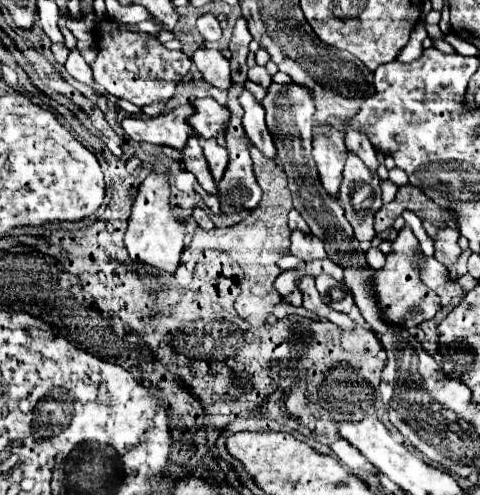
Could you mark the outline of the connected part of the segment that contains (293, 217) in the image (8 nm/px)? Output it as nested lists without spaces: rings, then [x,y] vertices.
[[[292,209],[288,217],[289,217],[288,225],[291,231],[298,229],[303,231],[304,233],[310,232],[309,226],[307,225],[307,223],[297,210]]]

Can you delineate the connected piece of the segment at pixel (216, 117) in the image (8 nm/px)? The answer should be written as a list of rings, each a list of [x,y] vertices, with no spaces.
[[[196,98],[192,100],[192,106],[194,112],[186,118],[188,126],[196,132],[198,138],[214,138],[220,146],[224,146],[224,122],[228,120],[230,112],[212,98]]]

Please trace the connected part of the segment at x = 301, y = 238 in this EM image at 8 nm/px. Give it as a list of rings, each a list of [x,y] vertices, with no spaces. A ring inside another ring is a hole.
[[[292,232],[292,246],[290,252],[304,262],[312,262],[316,258],[326,258],[324,242],[312,234],[302,234],[302,232]]]

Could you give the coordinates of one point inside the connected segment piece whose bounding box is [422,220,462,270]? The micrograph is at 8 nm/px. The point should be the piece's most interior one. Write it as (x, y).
(446, 249)

